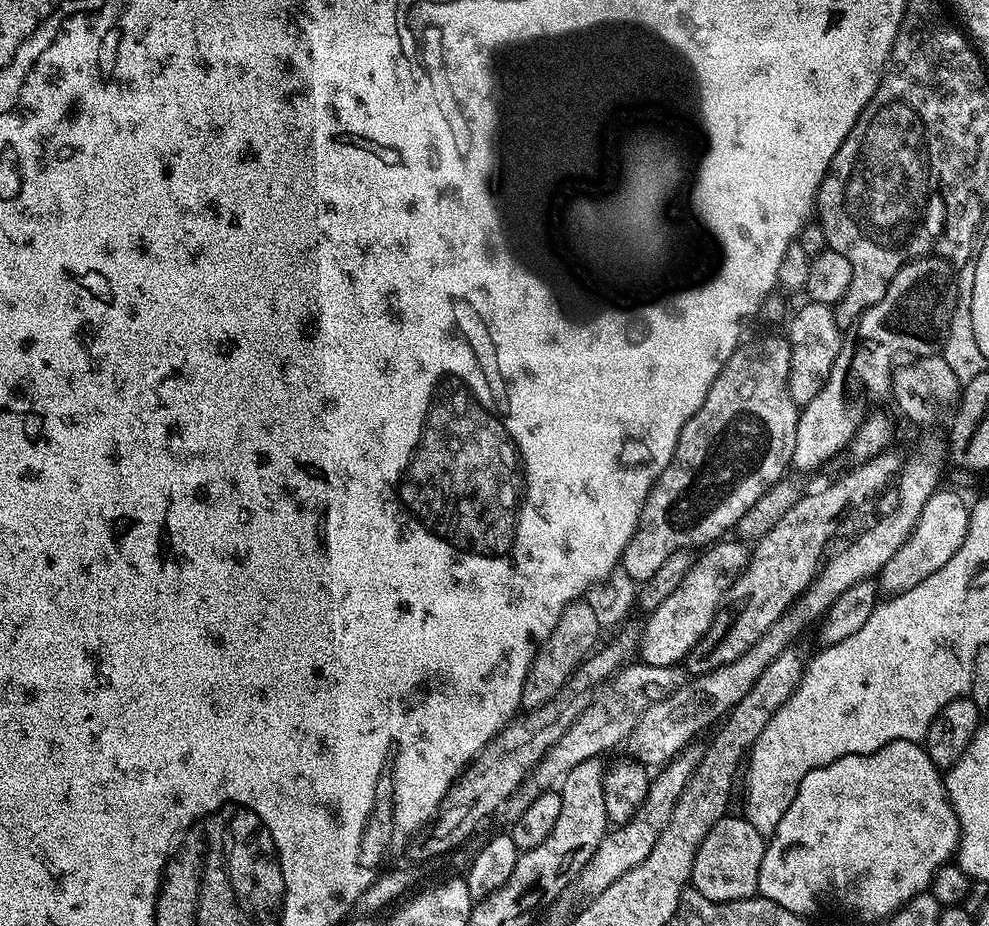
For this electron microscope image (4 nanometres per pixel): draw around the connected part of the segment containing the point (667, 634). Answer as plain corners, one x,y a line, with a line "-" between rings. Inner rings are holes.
724,538
711,546
705,547
703,549
703,551
705,550
704,554
701,557
699,555
693,561
691,571
686,574
686,578
682,578
678,590
674,590
674,594
670,594
670,598
666,598
666,602
662,602
662,606
658,606
650,612
648,616
650,618
647,624
645,622
642,630
638,653
639,659
643,663
650,666
679,665
681,662
687,661
688,655
694,650
694,646
698,646
698,642
704,637
706,630
710,630
716,612
723,604
732,584
744,573
750,555
749,545
744,545
740,540
728,539
732,538

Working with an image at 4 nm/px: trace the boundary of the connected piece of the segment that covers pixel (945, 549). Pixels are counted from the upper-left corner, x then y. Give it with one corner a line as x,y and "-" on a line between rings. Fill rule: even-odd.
946,488
933,492
922,508
918,525
911,532
910,538
898,548
894,557
890,558
883,570
878,573
881,587
885,587
886,592
893,595
905,592
906,589
912,589
930,577
935,571
936,564
950,561
967,538
969,514
969,503
958,493

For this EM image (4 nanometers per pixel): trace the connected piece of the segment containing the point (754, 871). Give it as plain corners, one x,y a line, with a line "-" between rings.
725,814
715,826
702,838
702,842
696,851
696,857
693,860
693,870
690,879
691,887
698,890
698,894
706,894
714,902
730,902
731,900
751,900
760,890
760,867
764,857
766,847
766,837
750,822
744,819
743,815

